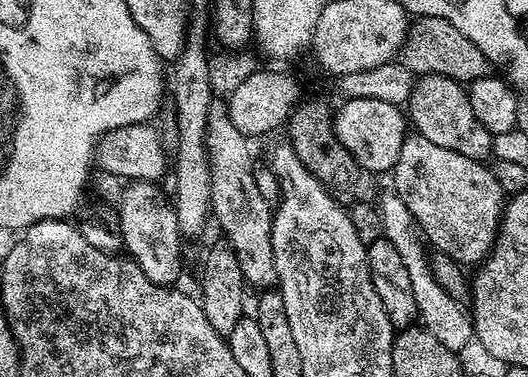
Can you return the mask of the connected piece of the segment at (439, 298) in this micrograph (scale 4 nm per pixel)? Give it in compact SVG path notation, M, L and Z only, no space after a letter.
M388 192L381 198L381 203L376 203L376 210L382 218L383 234L391 244L395 244L399 257L403 259L403 265L407 267L407 276L411 279L411 288L415 291L415 304L419 315L420 325L424 326L439 344L447 344L454 351L461 352L468 342L474 341L473 319L470 311L461 306L447 292L443 292L443 287L439 280L435 280L433 269L429 263L431 254L427 249L426 239L423 231L417 225L416 220L411 216L407 204L395 192Z

